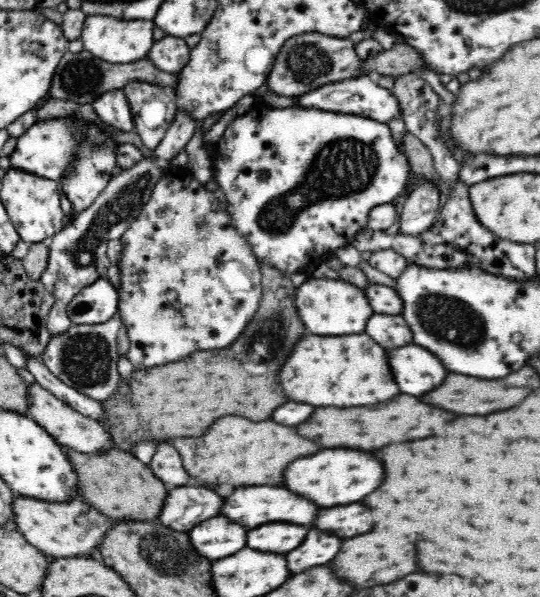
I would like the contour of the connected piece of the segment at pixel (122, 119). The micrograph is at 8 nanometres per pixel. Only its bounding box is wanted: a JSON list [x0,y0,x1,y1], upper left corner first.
[93,89,135,132]

